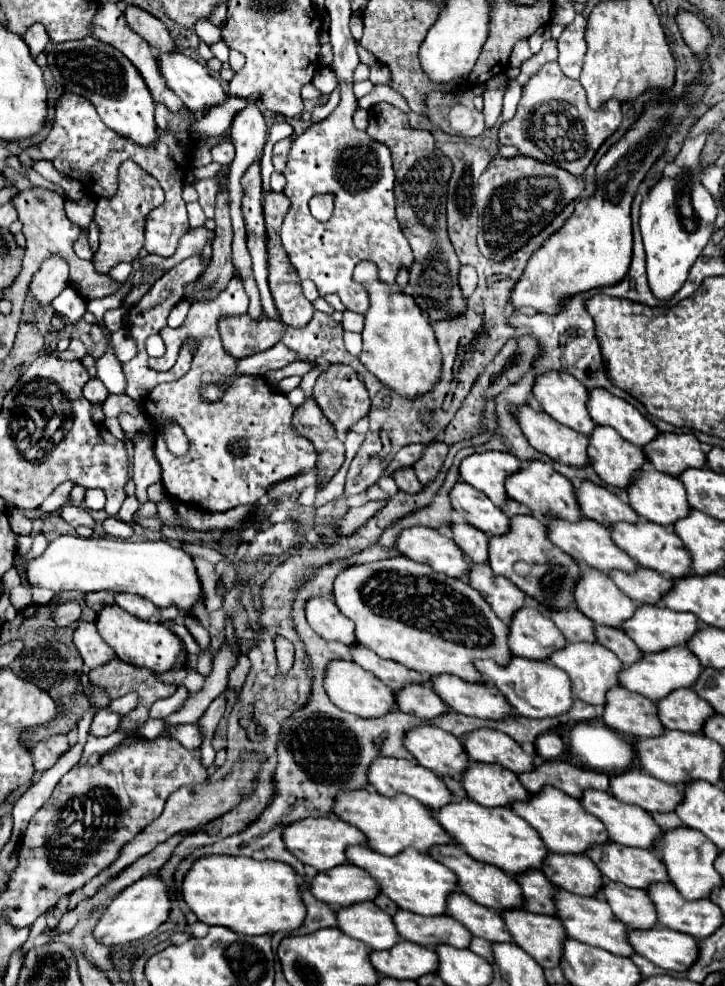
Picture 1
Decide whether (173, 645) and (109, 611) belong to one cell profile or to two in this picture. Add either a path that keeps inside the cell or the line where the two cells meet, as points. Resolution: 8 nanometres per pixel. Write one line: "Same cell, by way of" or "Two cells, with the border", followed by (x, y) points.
Same cell, by way of (165, 638)

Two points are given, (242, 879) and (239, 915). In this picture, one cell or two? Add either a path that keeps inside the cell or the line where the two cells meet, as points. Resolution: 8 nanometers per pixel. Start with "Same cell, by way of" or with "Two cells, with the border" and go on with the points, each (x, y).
Same cell, by way of (242, 891)

